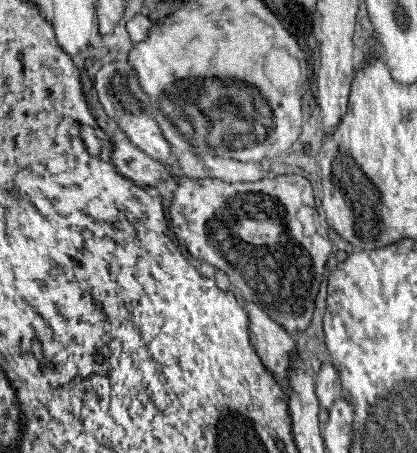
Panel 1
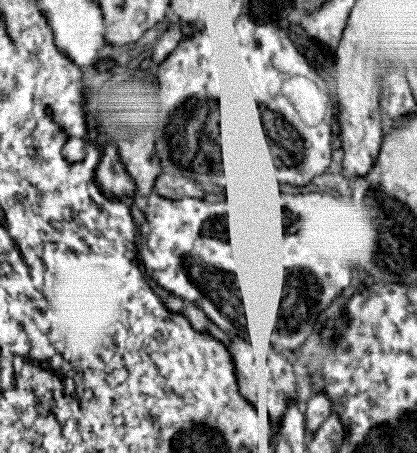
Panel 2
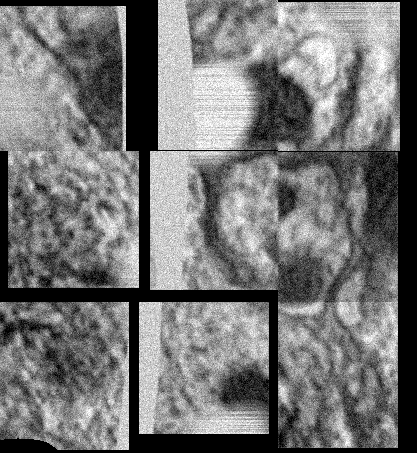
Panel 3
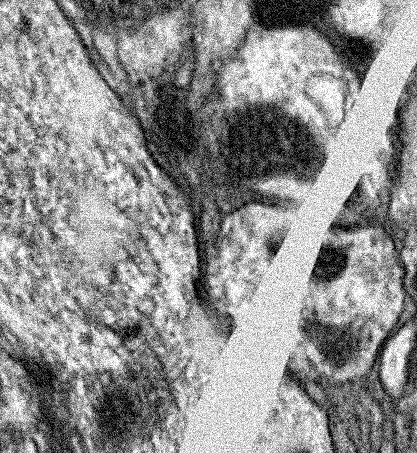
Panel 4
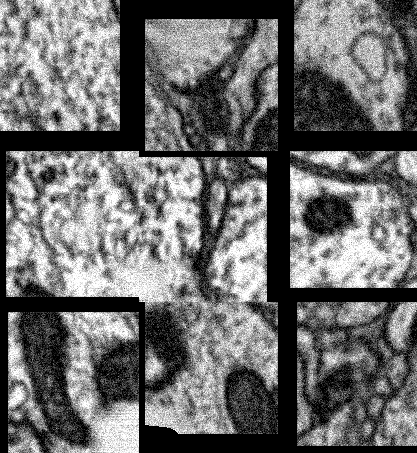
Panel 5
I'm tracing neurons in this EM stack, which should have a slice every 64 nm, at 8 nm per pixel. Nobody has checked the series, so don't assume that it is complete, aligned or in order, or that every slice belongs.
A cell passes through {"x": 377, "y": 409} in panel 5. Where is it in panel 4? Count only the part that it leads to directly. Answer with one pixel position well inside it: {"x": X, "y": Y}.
{"x": 388, "y": 452}

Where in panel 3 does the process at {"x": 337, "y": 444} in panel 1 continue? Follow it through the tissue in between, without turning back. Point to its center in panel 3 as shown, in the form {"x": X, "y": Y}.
{"x": 370, "y": 402}

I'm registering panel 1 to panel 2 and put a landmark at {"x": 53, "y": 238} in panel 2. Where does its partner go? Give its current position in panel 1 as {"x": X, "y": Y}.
{"x": 80, "y": 220}

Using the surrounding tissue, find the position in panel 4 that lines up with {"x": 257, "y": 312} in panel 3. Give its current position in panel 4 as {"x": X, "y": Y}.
{"x": 310, "y": 398}

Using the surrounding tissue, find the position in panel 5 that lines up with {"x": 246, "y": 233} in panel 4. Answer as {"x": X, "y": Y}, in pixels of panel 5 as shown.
{"x": 253, "y": 208}

